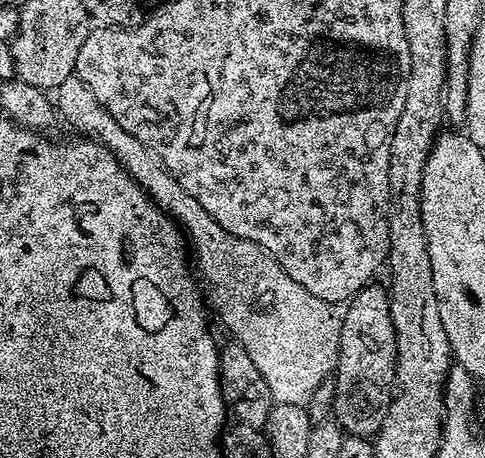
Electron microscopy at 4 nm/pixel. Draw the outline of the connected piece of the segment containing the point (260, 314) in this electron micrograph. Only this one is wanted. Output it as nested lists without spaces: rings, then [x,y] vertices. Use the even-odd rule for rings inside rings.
[[[72,74],[53,89],[53,107],[62,119],[64,116],[79,131],[76,133],[105,145],[119,159],[123,169],[146,190],[148,196],[168,216],[177,221],[189,241],[194,267],[201,280],[201,275],[203,275],[202,283],[205,288],[205,283],[207,283],[206,291],[209,293],[210,303],[213,308],[213,303],[215,303],[215,308],[219,311],[224,326],[235,335],[232,337],[245,346],[245,354],[249,354],[249,358],[253,358],[253,362],[257,362],[257,370],[261,370],[261,374],[269,386],[272,401],[306,405],[317,386],[320,386],[321,382],[334,373],[335,364],[339,361],[339,339],[343,325],[344,305],[325,302],[321,298],[315,297],[314,294],[309,294],[309,290],[305,290],[305,286],[293,282],[293,278],[289,278],[289,274],[285,274],[283,267],[261,246],[257,246],[245,238],[237,238],[233,234],[229,234],[229,230],[220,226],[201,206],[201,202],[197,202],[197,198],[193,198],[189,194],[185,194],[185,190],[181,190],[179,183],[169,175],[166,168],[163,167],[163,163],[153,154],[153,150],[149,150],[149,146],[145,146],[145,142],[137,142],[137,138],[133,138],[133,134],[129,134],[129,130],[121,130],[121,126],[117,126],[117,118],[113,118],[113,114],[109,114],[109,110],[105,110],[105,106],[101,106],[101,102],[97,102],[97,98],[93,98],[89,86],[85,86],[85,82],[81,82],[78,76]]]

